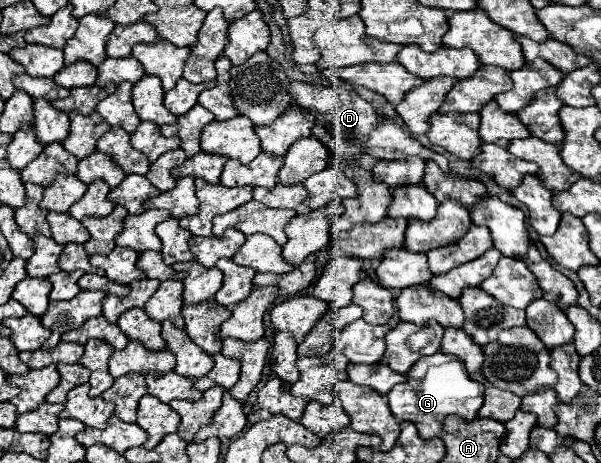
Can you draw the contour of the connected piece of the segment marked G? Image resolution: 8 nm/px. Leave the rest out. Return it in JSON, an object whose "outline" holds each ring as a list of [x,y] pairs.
{"outline":[[[436,353],[432,357],[424,357],[414,363],[414,367],[406,375],[408,379],[388,393],[388,405],[396,419],[412,421],[418,429],[418,435],[426,439],[440,437],[444,431],[444,419],[448,415],[458,415],[464,421],[476,417],[478,409],[484,401],[484,385],[472,381],[464,371],[464,363],[460,363],[452,355]]]}

